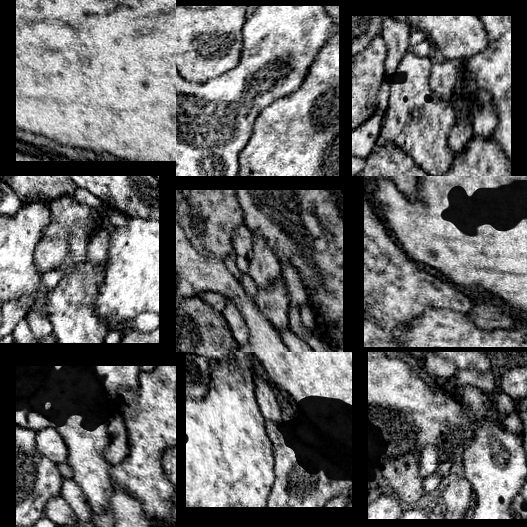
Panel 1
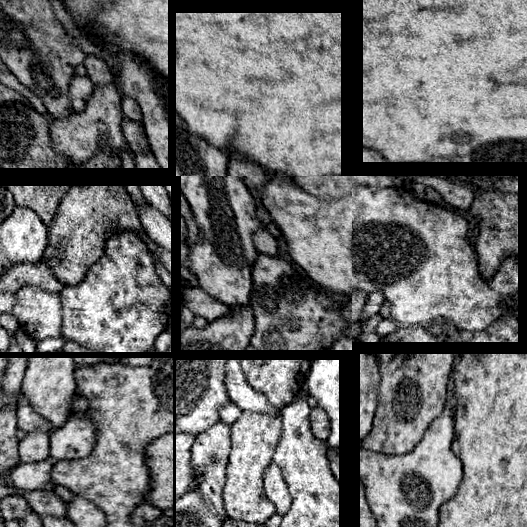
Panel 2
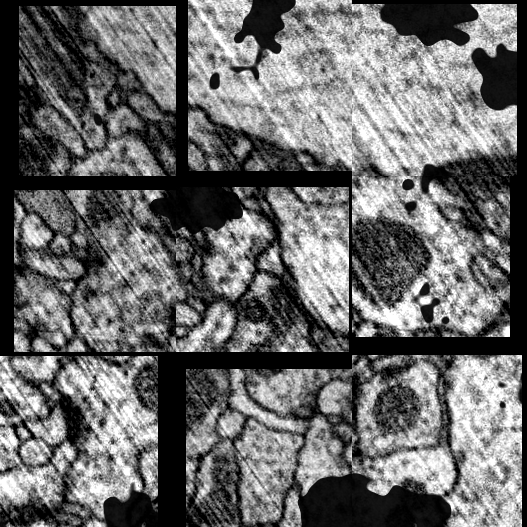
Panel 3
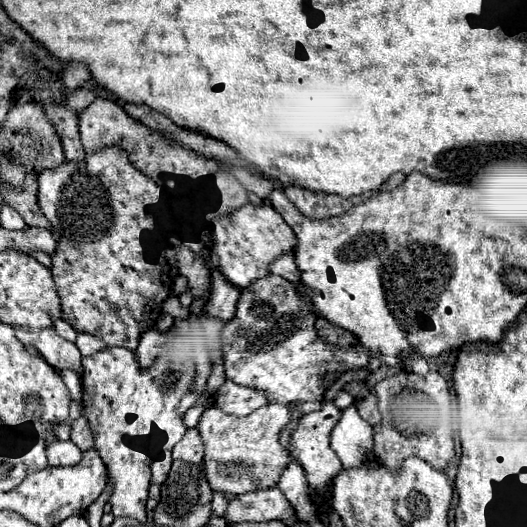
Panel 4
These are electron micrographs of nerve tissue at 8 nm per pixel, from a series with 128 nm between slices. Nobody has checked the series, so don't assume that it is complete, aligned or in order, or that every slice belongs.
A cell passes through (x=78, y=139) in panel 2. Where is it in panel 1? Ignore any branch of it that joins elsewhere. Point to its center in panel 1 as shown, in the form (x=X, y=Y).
(x=266, y=267)

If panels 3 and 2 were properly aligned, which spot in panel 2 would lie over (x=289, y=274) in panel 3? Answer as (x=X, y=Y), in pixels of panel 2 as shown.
(x=296, y=264)

